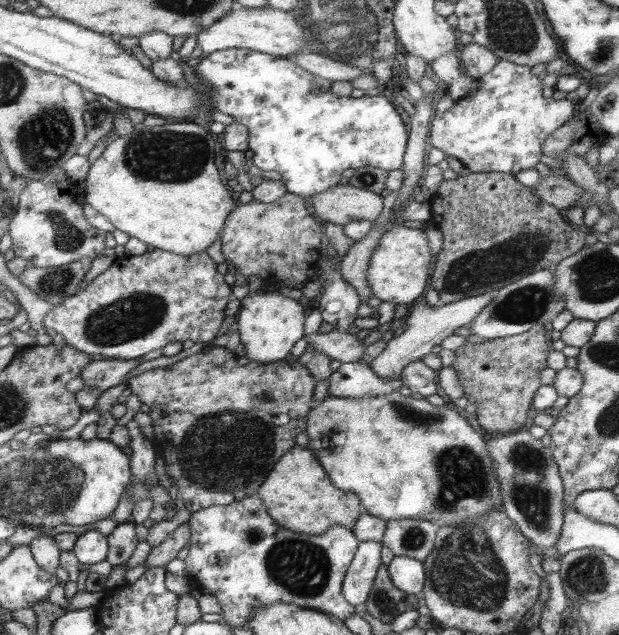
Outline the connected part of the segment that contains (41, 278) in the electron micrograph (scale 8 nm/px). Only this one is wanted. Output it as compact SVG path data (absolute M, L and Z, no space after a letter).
M84 257L77 261L64 264L64 266L51 266L50 268L38 268L37 266L30 264L17 278L24 287L32 289L32 291L42 297L42 299L56 306L60 304L66 296L70 297L78 292L80 283L86 272L90 270L92 261L93 259L90 259L90 257Z

